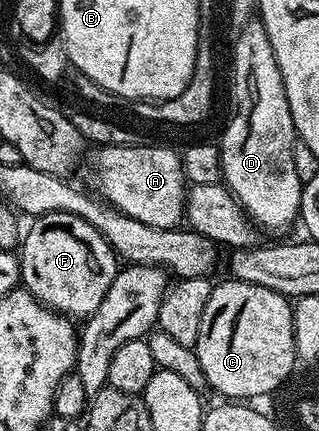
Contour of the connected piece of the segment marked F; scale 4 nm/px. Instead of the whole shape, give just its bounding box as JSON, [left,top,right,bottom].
[18,211,117,319]

